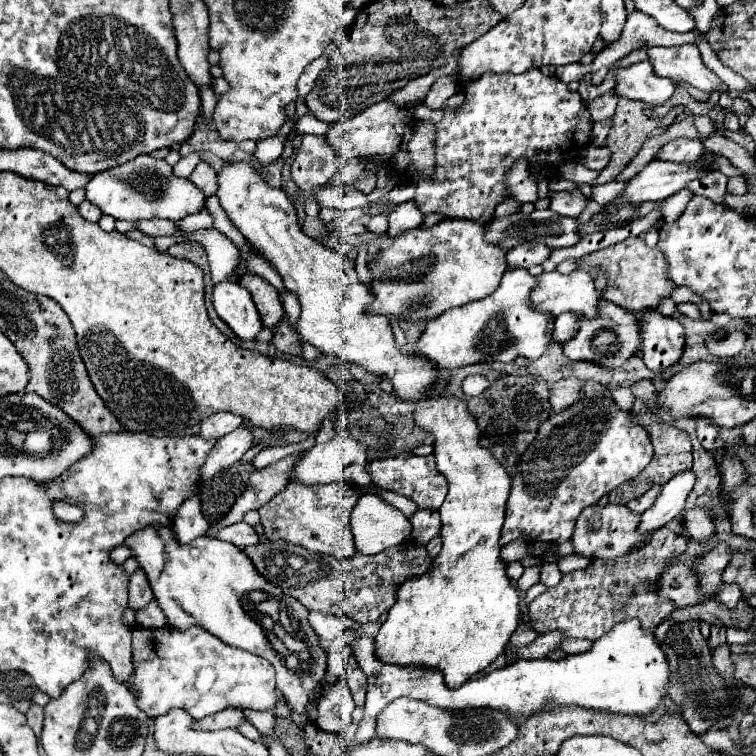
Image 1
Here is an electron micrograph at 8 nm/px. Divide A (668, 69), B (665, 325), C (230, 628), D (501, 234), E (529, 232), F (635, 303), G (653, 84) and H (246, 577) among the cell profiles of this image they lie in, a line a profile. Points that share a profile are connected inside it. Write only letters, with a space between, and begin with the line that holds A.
A
B
C H
D E
F
G

